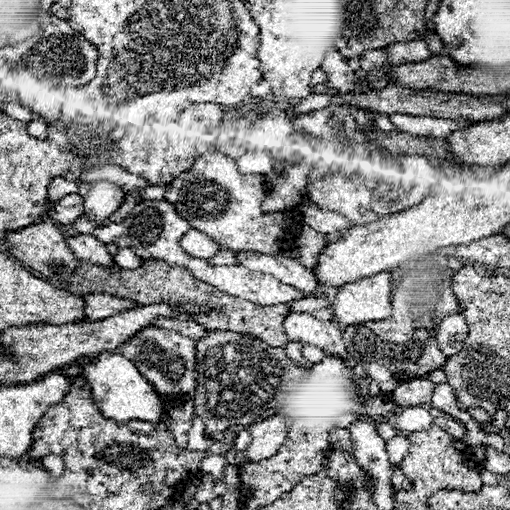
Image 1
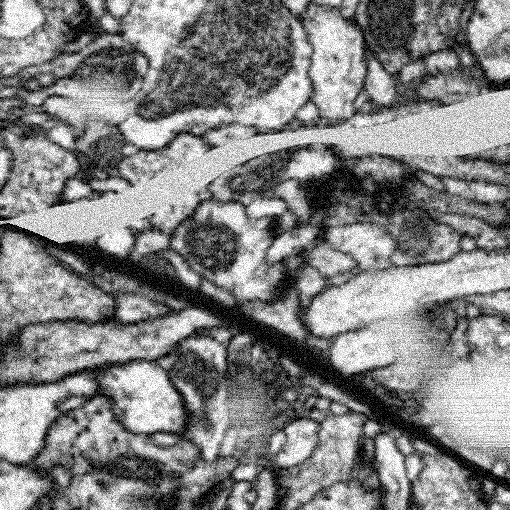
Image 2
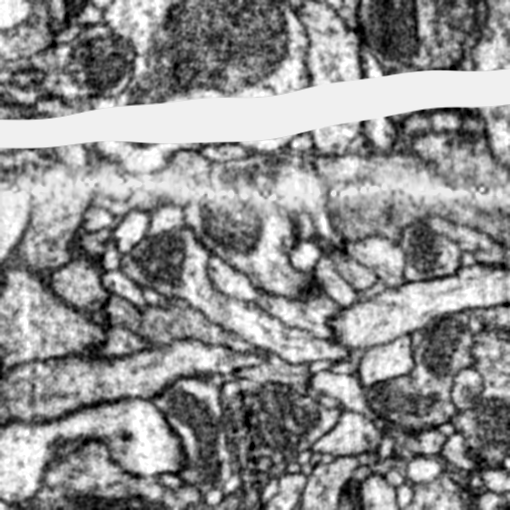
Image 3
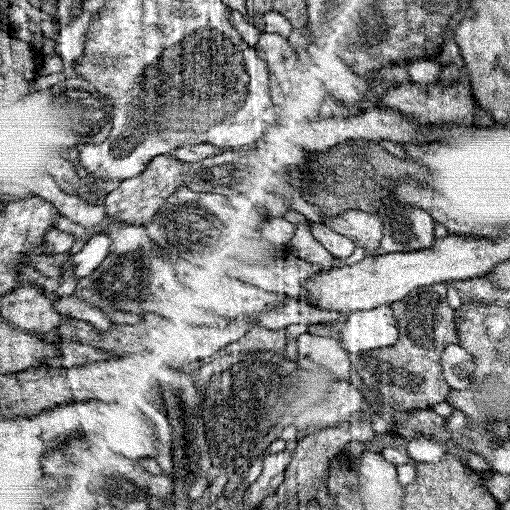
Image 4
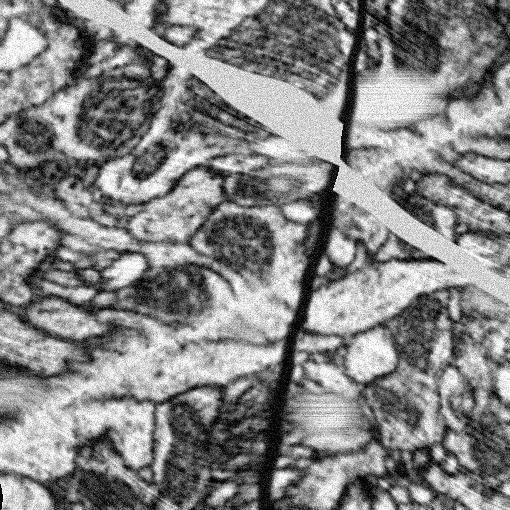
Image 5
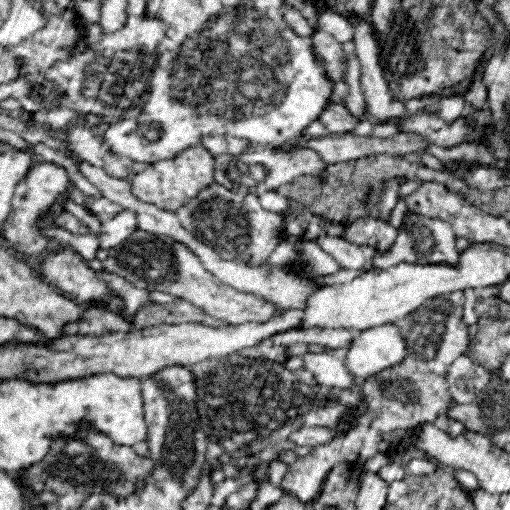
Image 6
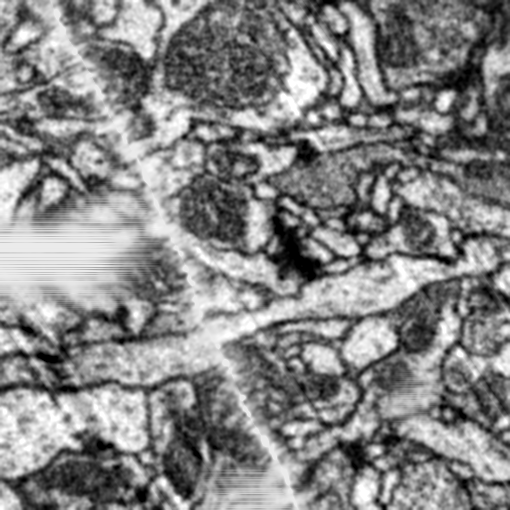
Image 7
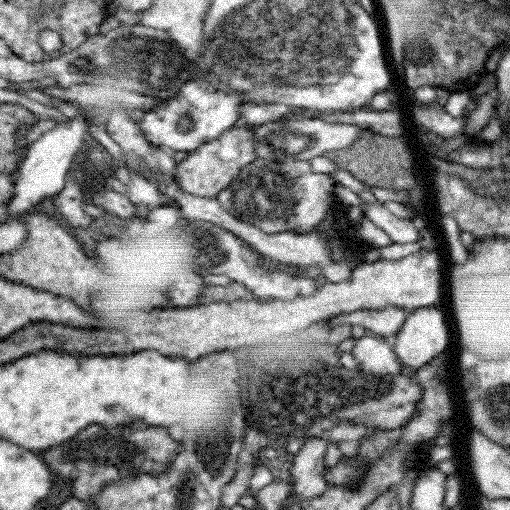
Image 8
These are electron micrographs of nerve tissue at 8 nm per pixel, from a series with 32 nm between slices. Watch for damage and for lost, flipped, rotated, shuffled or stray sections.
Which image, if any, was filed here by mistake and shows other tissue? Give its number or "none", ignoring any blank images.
none

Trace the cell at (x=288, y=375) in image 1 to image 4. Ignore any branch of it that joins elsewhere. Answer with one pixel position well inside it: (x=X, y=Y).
(x=246, y=407)

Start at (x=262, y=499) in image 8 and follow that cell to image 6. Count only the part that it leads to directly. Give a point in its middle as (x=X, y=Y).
(x=240, y=501)

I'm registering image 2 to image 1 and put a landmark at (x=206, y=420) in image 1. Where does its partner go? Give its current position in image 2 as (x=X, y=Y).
(x=239, y=428)

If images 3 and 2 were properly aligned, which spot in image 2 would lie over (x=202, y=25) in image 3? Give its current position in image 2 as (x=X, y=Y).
(x=217, y=42)

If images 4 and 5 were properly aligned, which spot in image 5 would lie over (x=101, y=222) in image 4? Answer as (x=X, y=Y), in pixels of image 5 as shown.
(x=128, y=242)

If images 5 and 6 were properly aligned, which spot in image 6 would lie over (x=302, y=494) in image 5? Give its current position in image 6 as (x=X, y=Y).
(x=291, y=488)

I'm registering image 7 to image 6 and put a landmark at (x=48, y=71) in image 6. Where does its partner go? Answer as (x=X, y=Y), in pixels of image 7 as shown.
(x=53, y=81)

